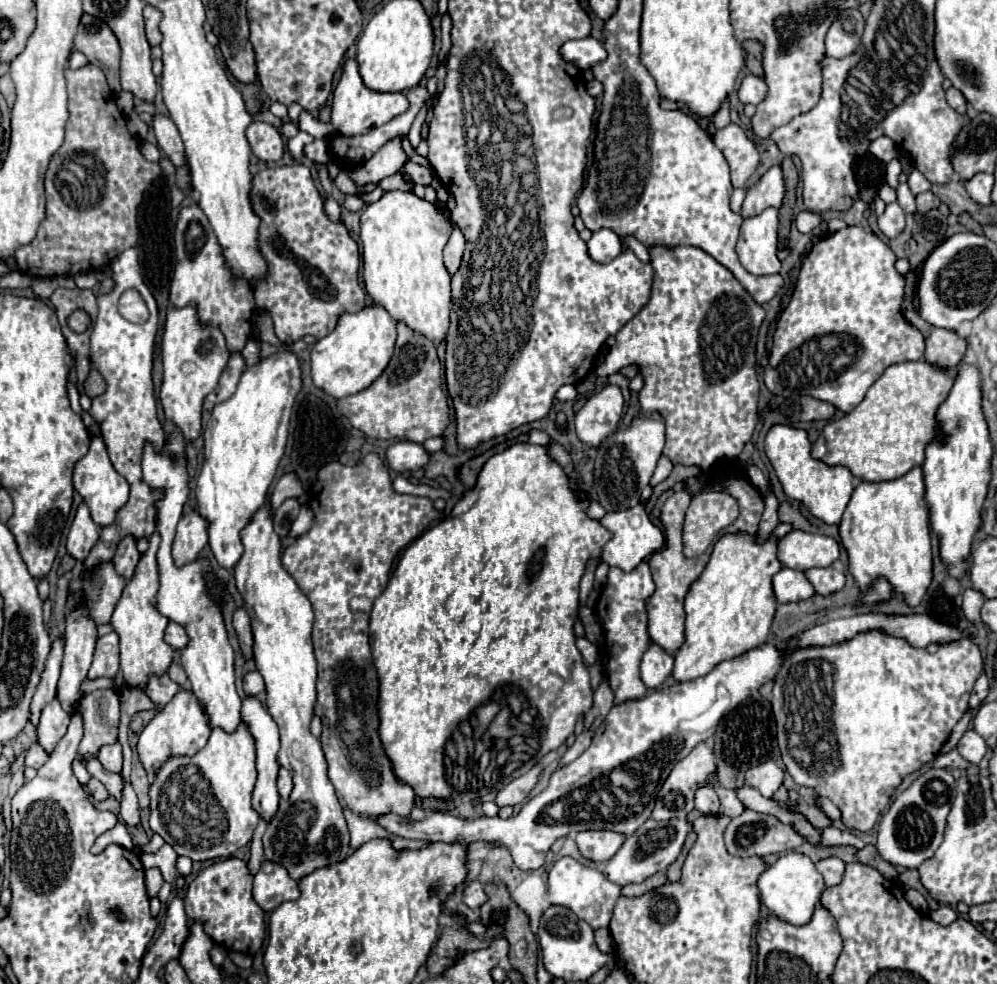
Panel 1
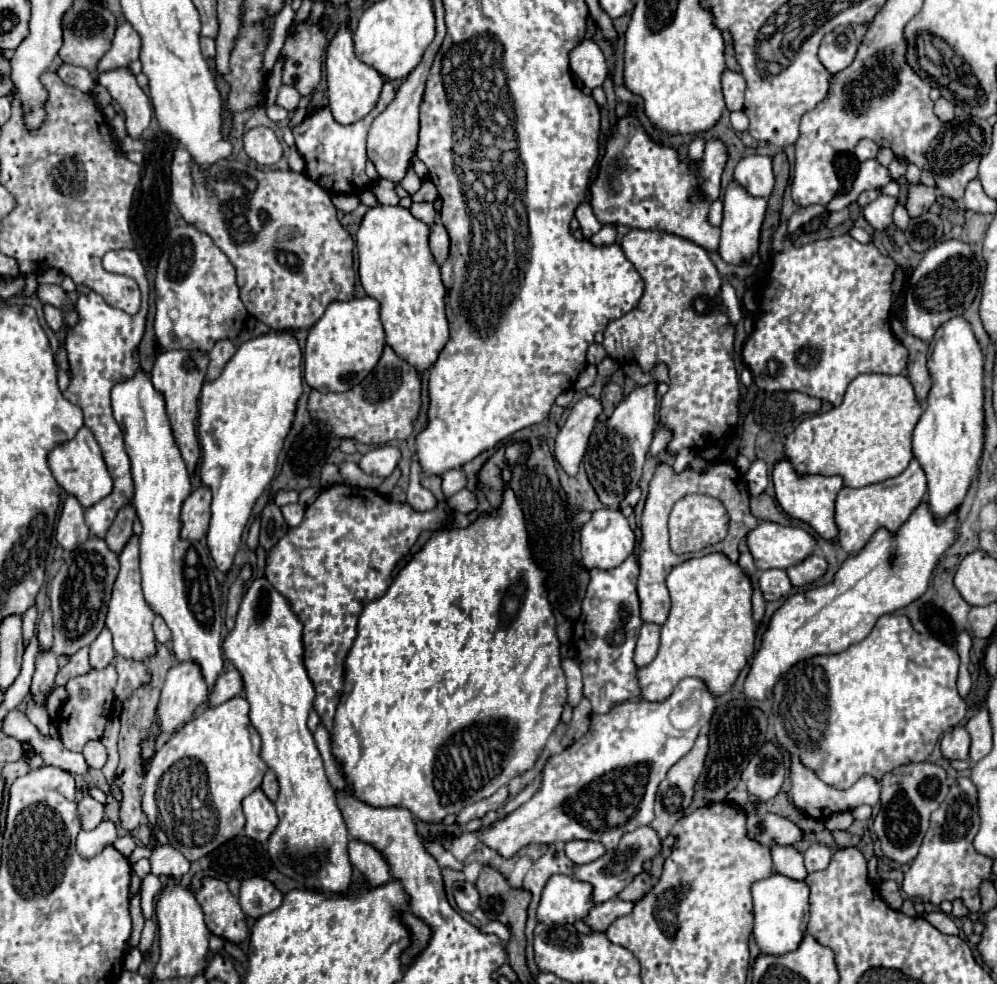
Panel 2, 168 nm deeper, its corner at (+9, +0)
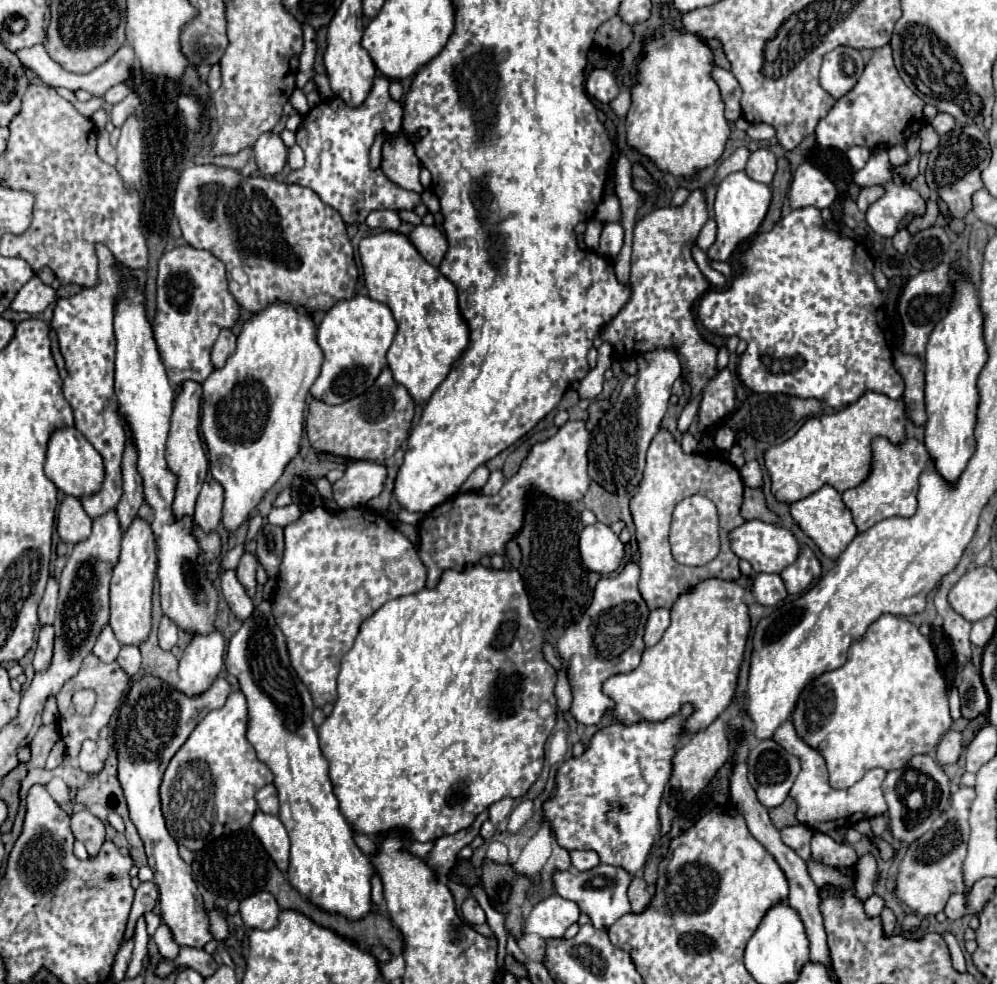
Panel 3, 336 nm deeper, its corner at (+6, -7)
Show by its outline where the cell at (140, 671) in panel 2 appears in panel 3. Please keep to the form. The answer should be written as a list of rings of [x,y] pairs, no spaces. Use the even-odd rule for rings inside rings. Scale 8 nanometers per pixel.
[[[124,645],[118,659],[120,667],[124,667],[124,671],[128,671],[128,675],[136,675],[140,669],[140,651],[136,645]]]

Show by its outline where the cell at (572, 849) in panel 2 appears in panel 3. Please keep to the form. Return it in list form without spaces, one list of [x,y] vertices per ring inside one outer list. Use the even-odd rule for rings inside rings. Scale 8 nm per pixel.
[[[586,849],[586,851],[570,851],[570,857],[572,857],[572,865],[578,871],[590,871],[600,863],[596,851],[590,851],[590,849]]]

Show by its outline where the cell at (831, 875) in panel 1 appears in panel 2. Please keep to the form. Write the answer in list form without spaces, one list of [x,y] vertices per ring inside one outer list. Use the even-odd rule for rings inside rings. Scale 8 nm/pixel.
[[[811,844],[809,850],[805,852],[805,868],[807,872],[819,872],[829,866],[831,860],[831,848],[821,846],[821,844]]]

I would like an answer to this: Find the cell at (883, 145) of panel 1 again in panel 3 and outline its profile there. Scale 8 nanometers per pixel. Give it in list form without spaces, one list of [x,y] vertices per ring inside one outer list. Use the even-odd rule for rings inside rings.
[[[850,147],[846,151],[846,157],[848,157],[848,161],[850,161],[854,171],[862,169],[866,165],[866,161],[870,159],[870,155],[872,155],[872,151],[868,147]]]

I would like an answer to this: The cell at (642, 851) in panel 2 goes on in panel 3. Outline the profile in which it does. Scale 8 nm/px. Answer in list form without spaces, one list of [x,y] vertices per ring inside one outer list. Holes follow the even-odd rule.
[[[600,863],[598,867],[584,871],[584,873],[570,873],[570,871],[554,871],[552,873],[552,885],[554,885],[554,893],[574,901],[582,913],[586,913],[592,921],[592,925],[596,929],[610,929],[622,915],[626,915],[630,911],[630,903],[626,897],[626,889],[630,885],[632,877],[626,871],[620,871],[620,867],[608,867],[604,863]],[[602,877],[604,885],[602,887],[592,887],[592,879]]]

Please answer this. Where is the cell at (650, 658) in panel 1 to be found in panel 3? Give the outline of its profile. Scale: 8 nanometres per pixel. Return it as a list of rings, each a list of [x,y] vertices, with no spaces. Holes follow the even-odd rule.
[[[652,609],[648,623],[646,623],[646,633],[644,633],[644,643],[650,647],[652,643],[658,643],[662,633],[668,629],[670,625],[670,609]]]

